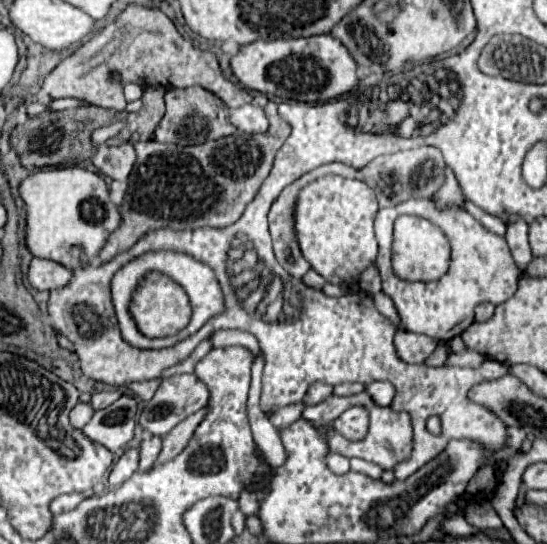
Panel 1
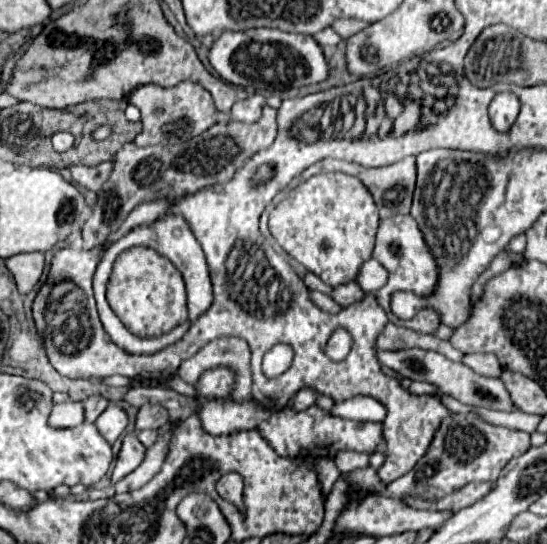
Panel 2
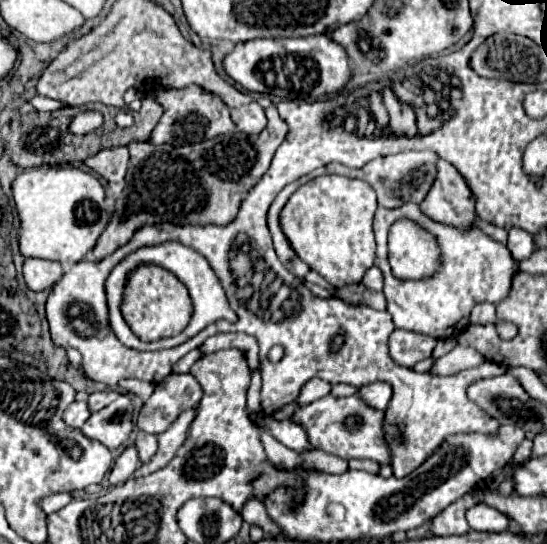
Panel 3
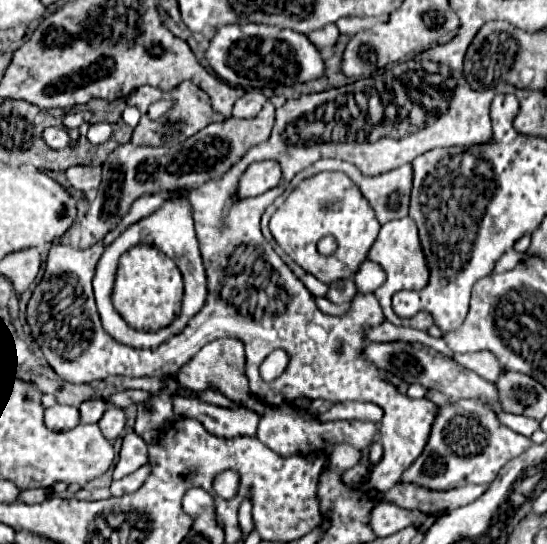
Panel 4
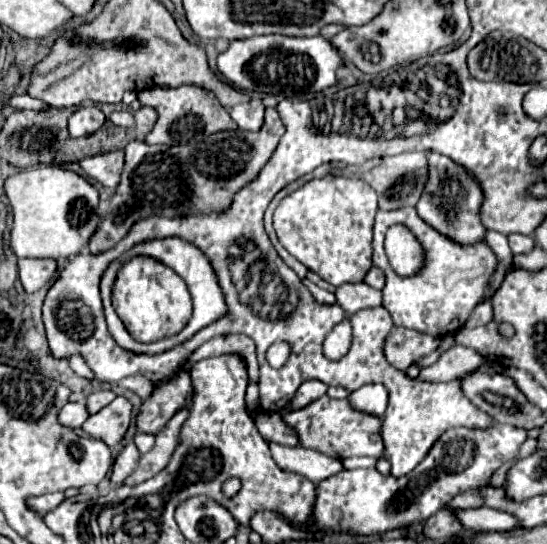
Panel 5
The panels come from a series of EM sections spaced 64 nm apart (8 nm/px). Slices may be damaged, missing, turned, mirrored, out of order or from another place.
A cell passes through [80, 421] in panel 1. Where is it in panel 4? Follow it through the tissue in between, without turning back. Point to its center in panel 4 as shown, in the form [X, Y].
[57, 418]

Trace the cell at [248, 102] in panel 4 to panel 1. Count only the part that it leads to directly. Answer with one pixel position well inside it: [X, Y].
[250, 119]

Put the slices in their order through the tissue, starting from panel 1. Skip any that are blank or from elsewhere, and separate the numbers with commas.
1, 3, 5, 2, 4

